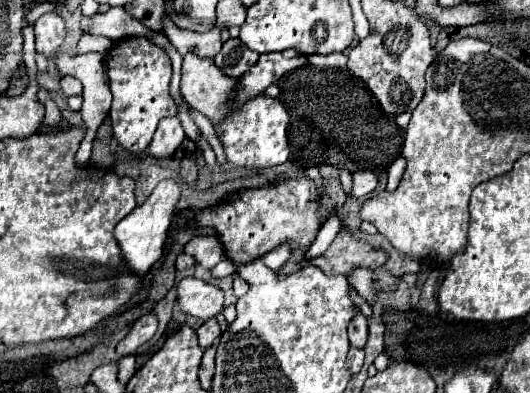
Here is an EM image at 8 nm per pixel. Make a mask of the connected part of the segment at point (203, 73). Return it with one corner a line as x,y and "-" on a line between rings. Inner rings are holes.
192,51
184,55
180,91
190,107
204,113
214,127
228,111
234,111
234,107
230,107
234,79
216,69
212,59
198,57

